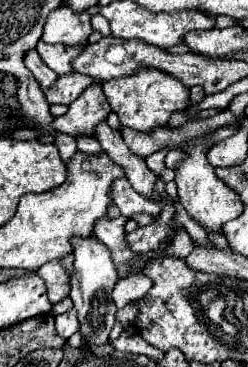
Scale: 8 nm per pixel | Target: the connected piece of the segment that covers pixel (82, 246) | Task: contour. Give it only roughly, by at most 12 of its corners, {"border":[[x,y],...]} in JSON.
{"border":[[72,236],[72,292],[86,344],[106,344],[118,274],[96,236]]}

